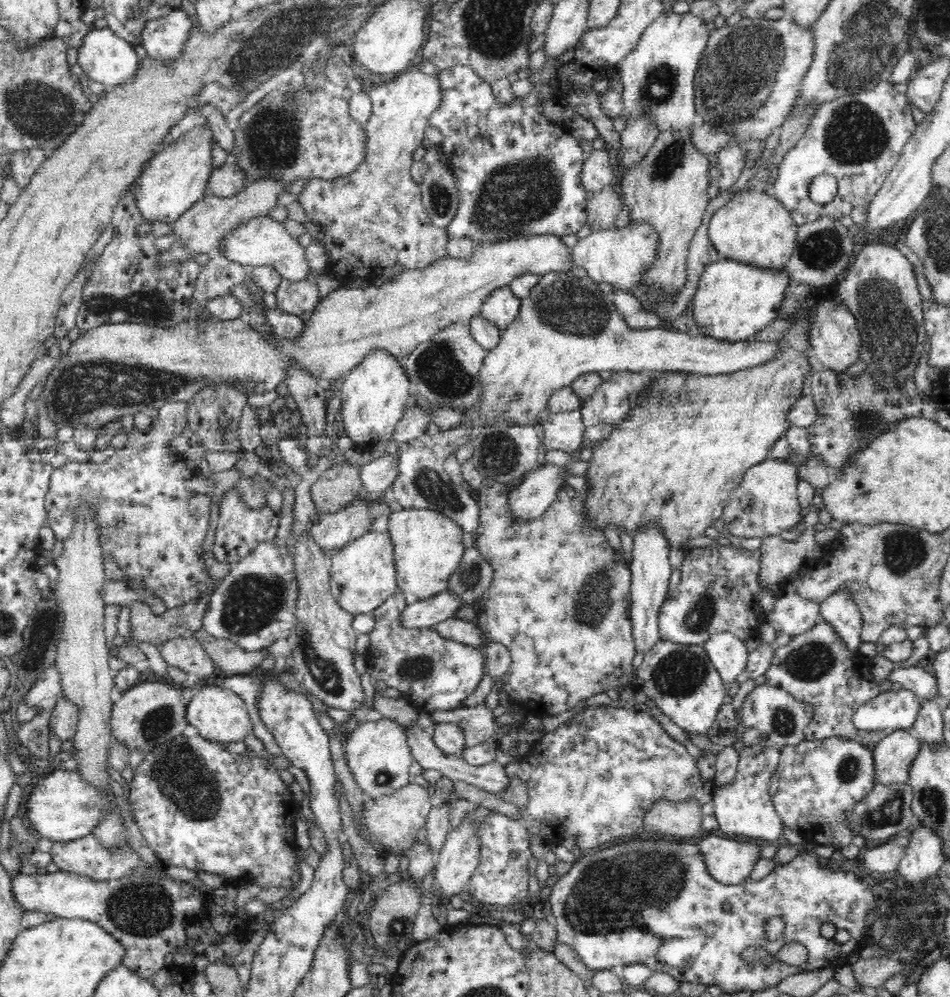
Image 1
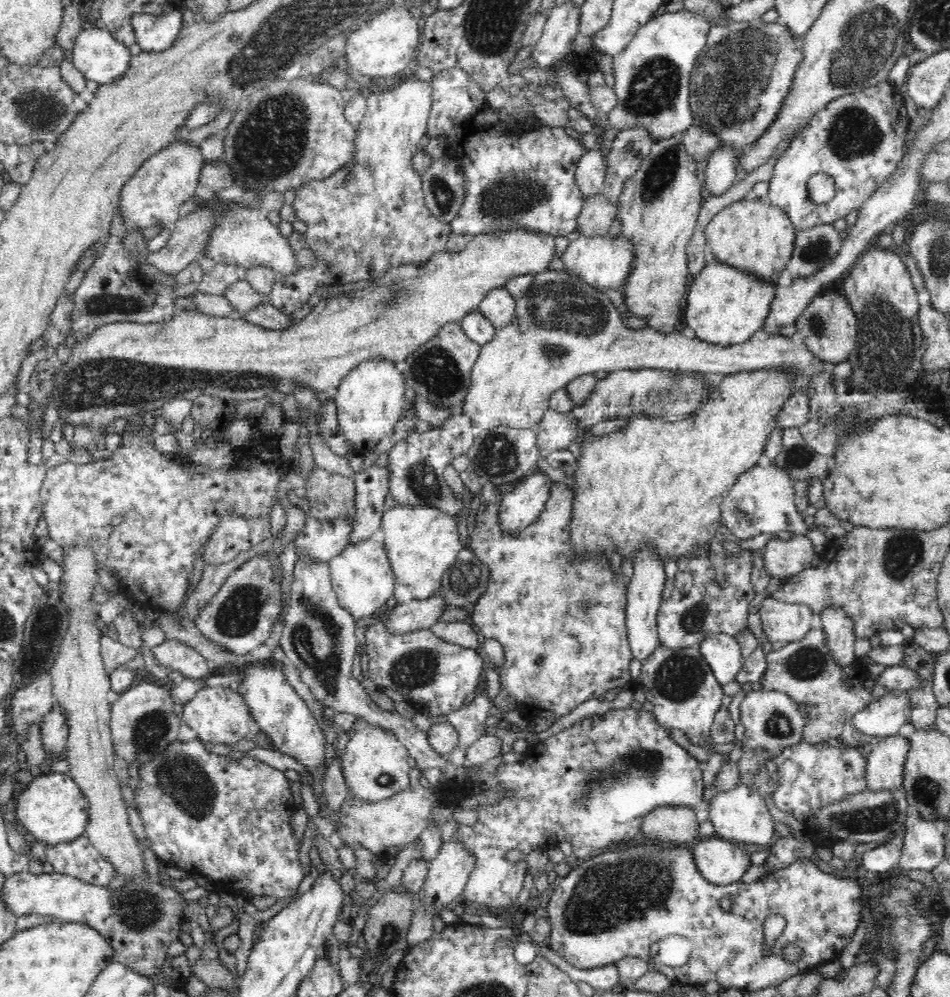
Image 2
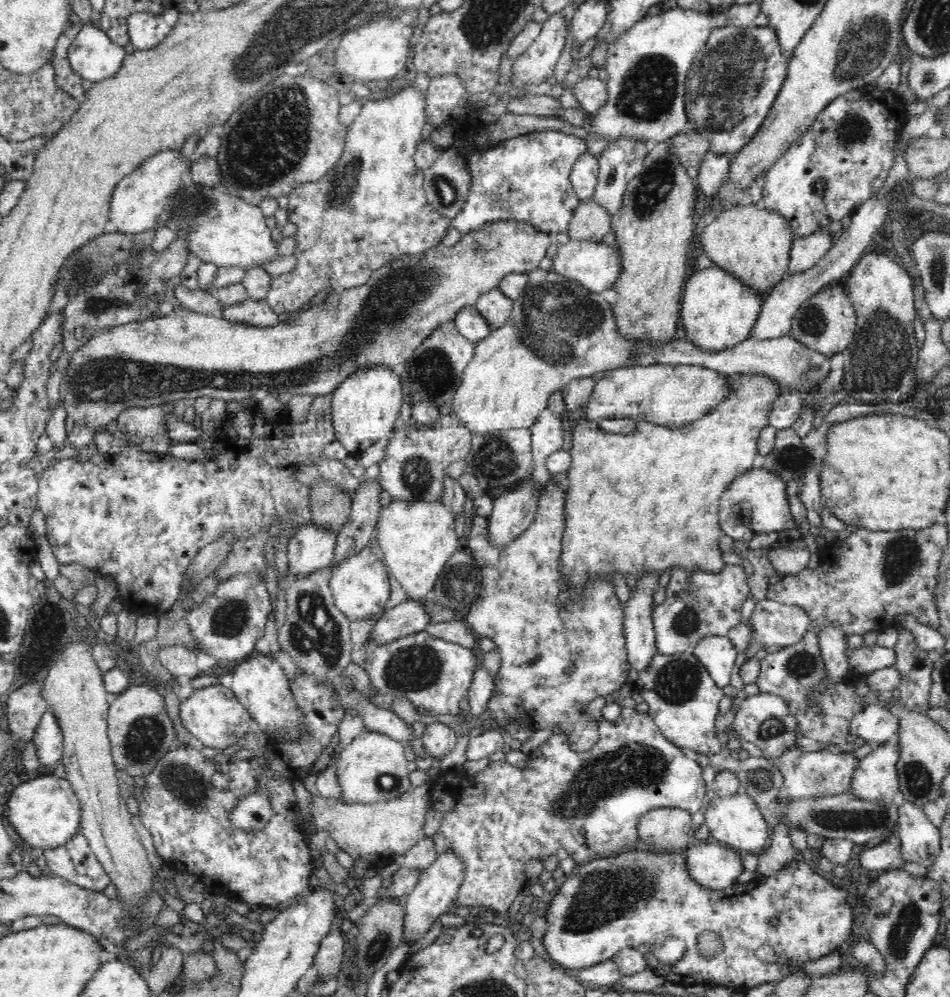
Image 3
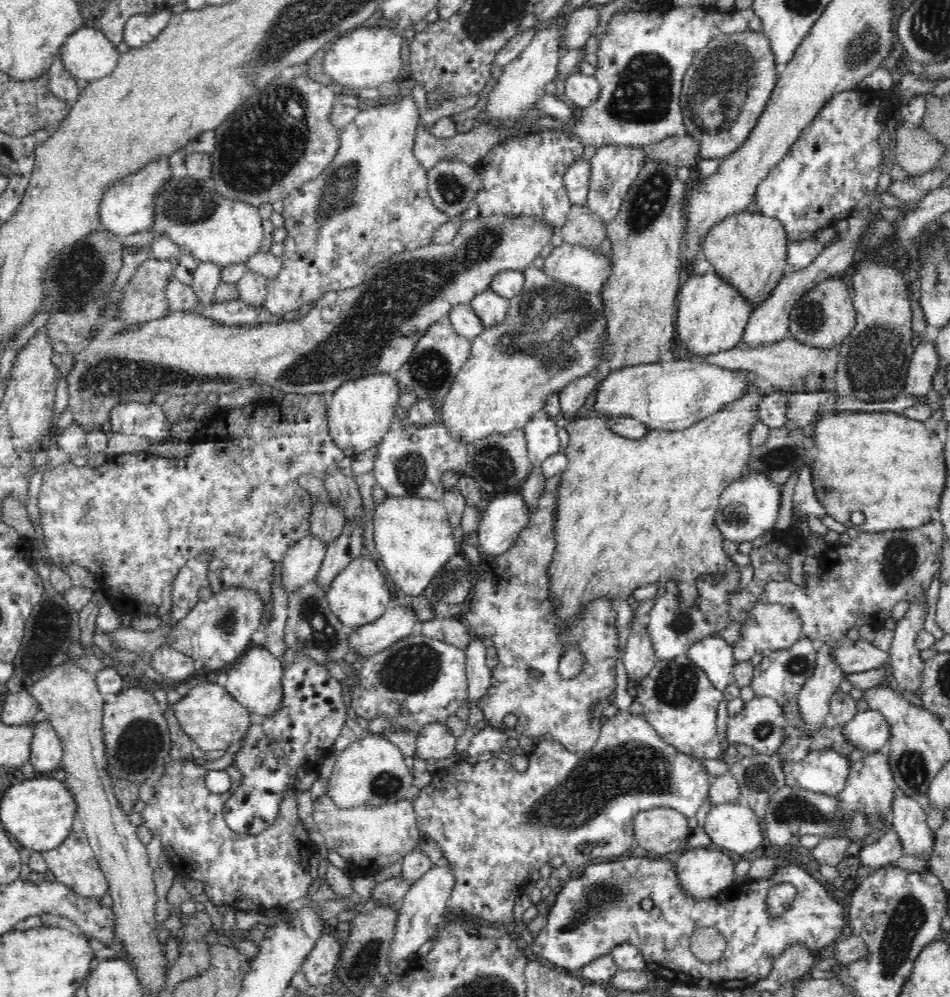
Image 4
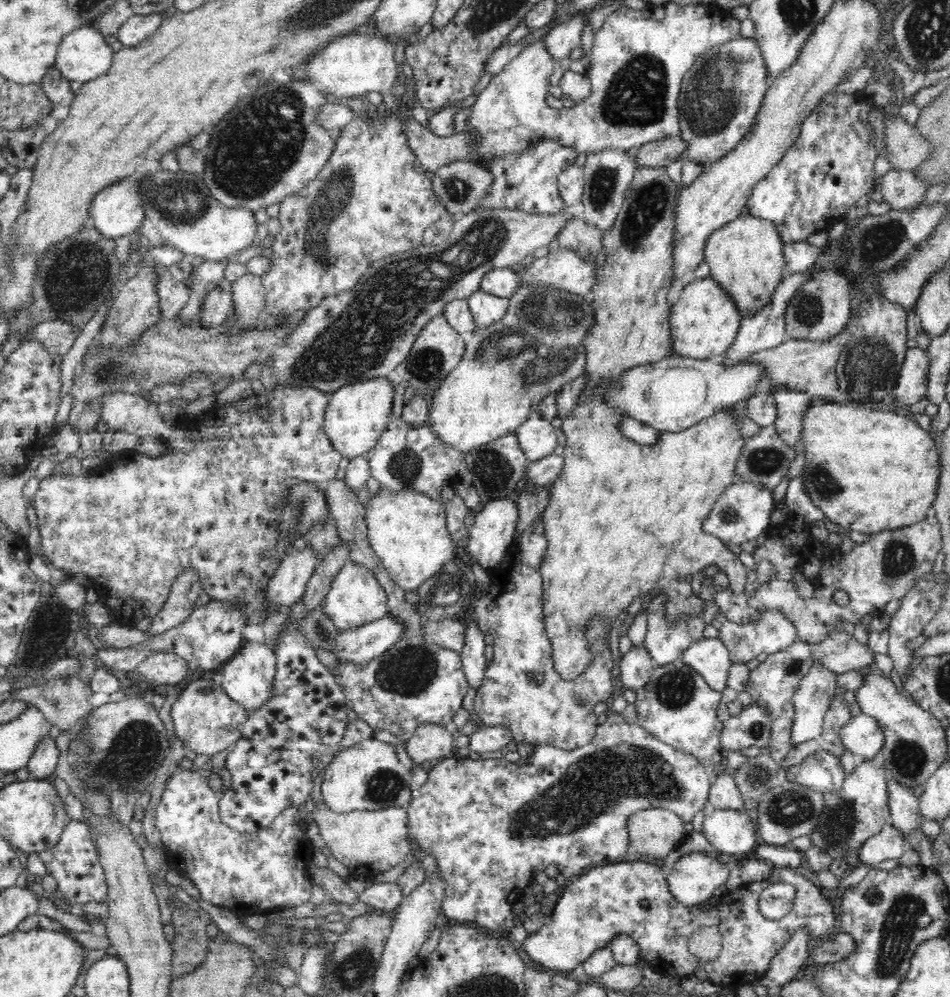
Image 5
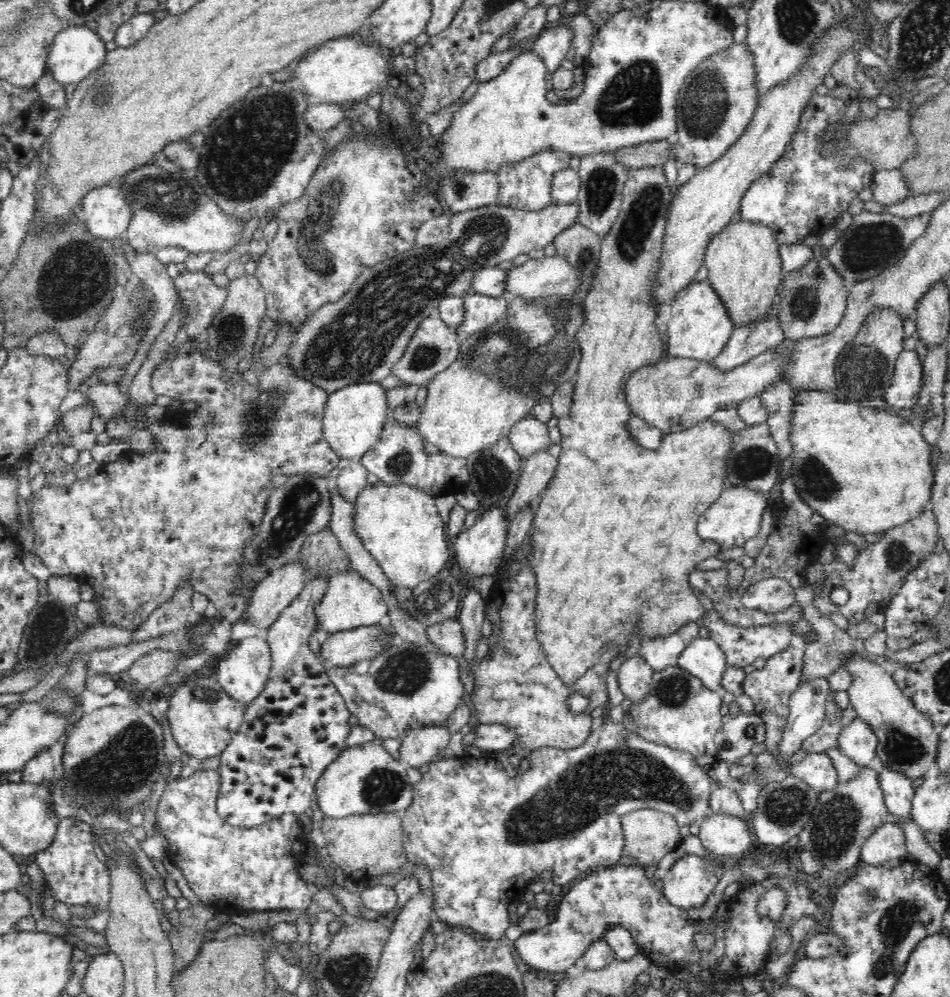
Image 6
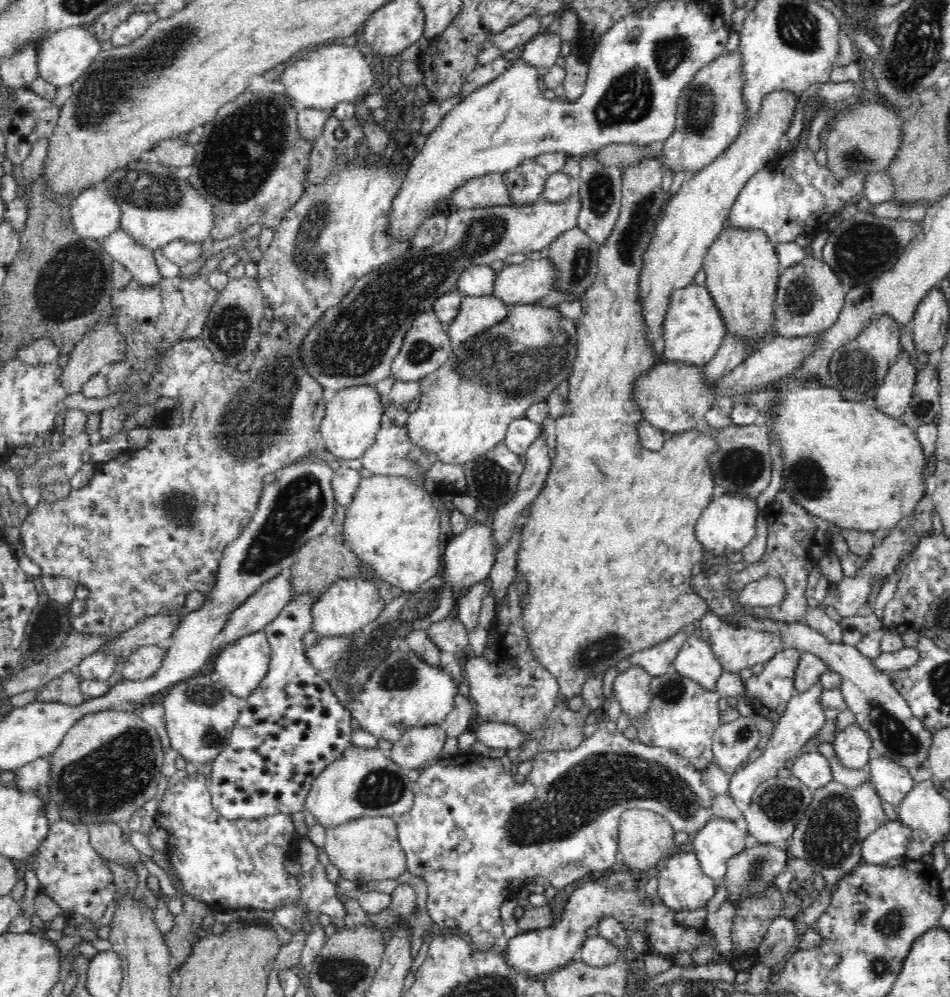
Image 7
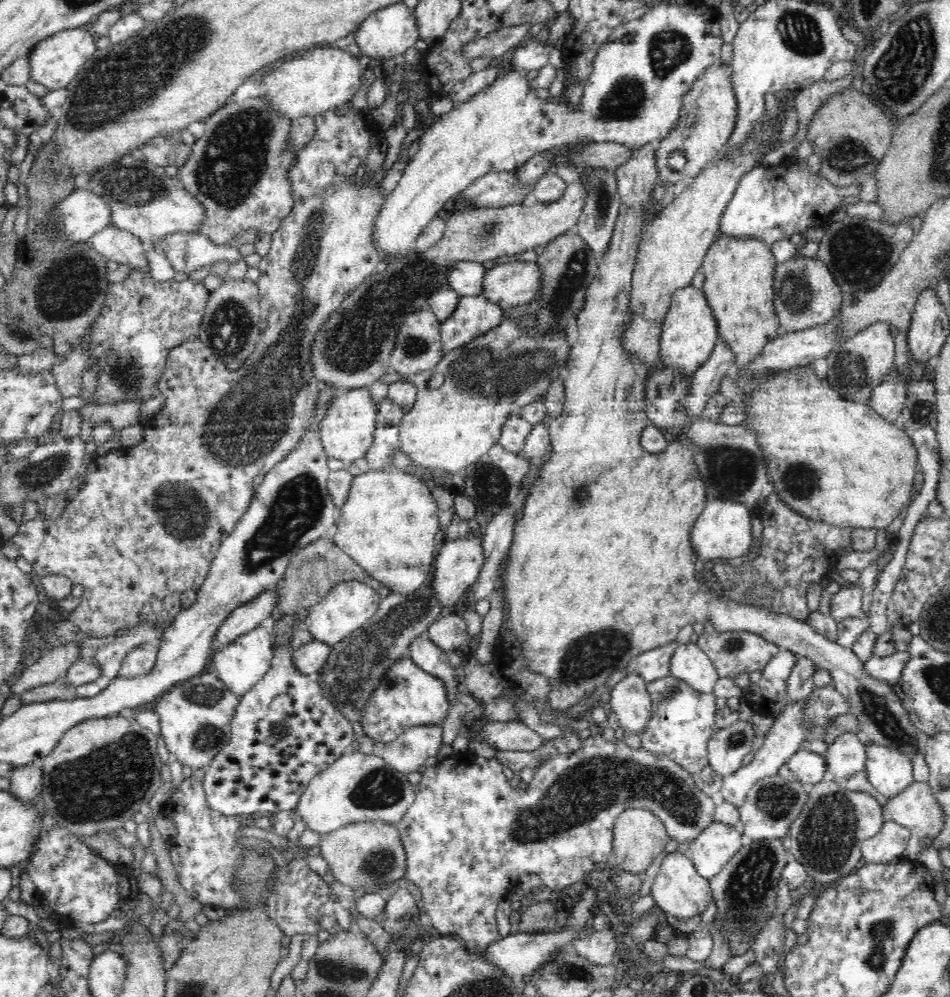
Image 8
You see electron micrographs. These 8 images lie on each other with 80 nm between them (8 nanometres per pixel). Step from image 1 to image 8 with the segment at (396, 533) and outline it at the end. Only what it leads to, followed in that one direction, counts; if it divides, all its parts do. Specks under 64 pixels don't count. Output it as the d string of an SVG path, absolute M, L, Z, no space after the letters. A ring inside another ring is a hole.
M398 470L398 472L363 473L360 477L354 476L352 490L346 498L346 504L338 510L338 519L335 524L337 533L332 540L338 547L344 549L350 557L358 561L362 568L390 588L391 592L412 594L421 586L430 582L434 571L434 538L440 530L438 509L432 498L426 480L416 474Z

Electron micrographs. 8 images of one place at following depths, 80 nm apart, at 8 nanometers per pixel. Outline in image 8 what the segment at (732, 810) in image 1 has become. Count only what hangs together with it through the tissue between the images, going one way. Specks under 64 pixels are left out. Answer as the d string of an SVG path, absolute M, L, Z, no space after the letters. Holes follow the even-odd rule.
M714 821L689 843L687 854L692 857L697 872L706 879L718 877L725 870L726 863L742 848L742 835L736 827Z

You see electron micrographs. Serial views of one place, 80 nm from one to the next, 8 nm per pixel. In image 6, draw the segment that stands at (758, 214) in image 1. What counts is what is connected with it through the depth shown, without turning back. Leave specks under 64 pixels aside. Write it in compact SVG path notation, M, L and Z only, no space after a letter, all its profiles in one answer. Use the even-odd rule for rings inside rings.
M737 218L708 243L703 262L709 273L707 281L725 302L737 328L762 320L775 304L784 280L780 246L768 225Z

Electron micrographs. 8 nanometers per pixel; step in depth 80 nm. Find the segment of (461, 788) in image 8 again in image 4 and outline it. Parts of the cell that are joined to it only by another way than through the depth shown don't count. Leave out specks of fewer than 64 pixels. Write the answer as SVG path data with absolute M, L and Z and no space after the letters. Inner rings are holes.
M619 710L617 714L608 719L600 726L600 739L589 753L569 752L558 740L548 737L548 740L541 740L536 744L535 749L528 757L528 769L526 772L518 772L511 766L510 762L505 762L500 758L493 757L487 762L477 764L468 764L468 762L460 762L458 765L450 764L448 768L442 768L433 774L432 781L428 786L420 790L420 797L415 800L415 810L419 817L420 832L425 839L433 839L438 848L442 850L443 858L450 861L455 868L456 887L452 891L452 896L447 902L448 912L463 918L470 919L475 922L486 924L500 923L498 927L512 922L514 912L514 900L522 894L524 888L528 884L528 872L534 868L540 869L548 863L554 856L562 856L564 863L570 871L577 870L583 864L594 864L596 861L611 861L629 853L636 845L634 836L634 819L642 812L656 808L676 809L682 814L686 814L688 818L696 817L696 812L704 802L709 798L709 776L705 772L703 764L694 756L683 754L674 746L667 744L659 735L656 729L652 727L646 716L638 714L635 716L628 710Z

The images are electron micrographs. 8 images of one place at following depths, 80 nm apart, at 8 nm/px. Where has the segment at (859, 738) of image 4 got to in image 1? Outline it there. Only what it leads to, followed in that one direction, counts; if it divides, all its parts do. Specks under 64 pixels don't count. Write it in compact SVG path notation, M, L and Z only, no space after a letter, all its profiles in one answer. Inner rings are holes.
M902 686L896 692L891 689L867 700L854 711L852 720L858 730L884 730L889 734L913 726L921 710L922 702L916 693Z

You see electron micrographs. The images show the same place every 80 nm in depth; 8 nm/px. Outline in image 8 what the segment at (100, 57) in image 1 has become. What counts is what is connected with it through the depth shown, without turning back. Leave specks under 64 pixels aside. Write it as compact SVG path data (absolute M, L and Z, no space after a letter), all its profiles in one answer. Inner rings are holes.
M82 27L61 30L41 40L32 48L32 54L30 54L32 74L30 75L32 75L32 79L48 85L50 90L67 88L97 50L96 40L90 31L86 31Z

